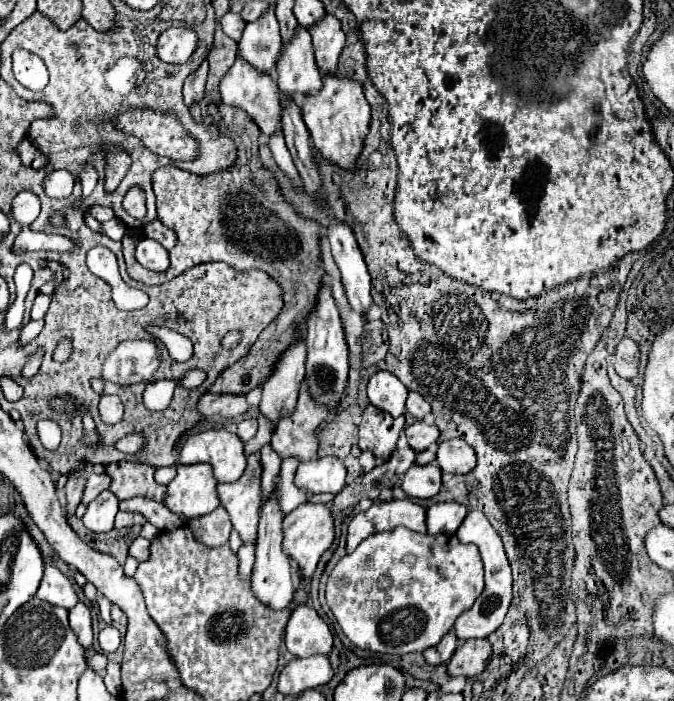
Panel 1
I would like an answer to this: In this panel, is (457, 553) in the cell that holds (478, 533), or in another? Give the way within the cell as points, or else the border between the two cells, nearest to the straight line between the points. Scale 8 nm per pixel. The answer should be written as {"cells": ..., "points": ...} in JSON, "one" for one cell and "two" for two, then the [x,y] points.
{"cells":"two","points":[[453,629],[460,614],[469,610],[474,605],[474,602],[485,588],[484,567],[478,547],[472,543],[464,544],[460,542],[455,534]]}

